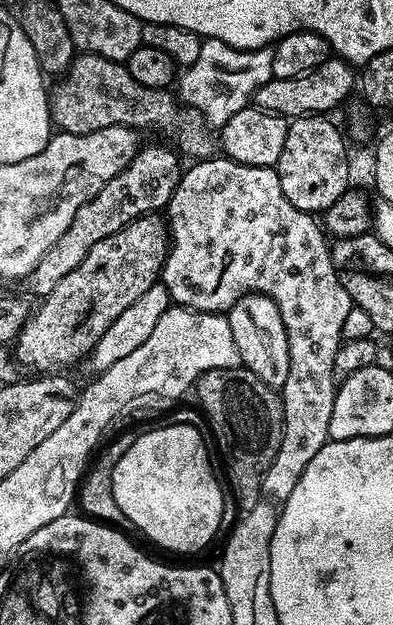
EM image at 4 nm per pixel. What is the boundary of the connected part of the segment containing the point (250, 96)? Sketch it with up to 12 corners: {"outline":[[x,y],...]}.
{"outline":[[203,39],[177,99],[221,129],[273,78],[271,47]]}

